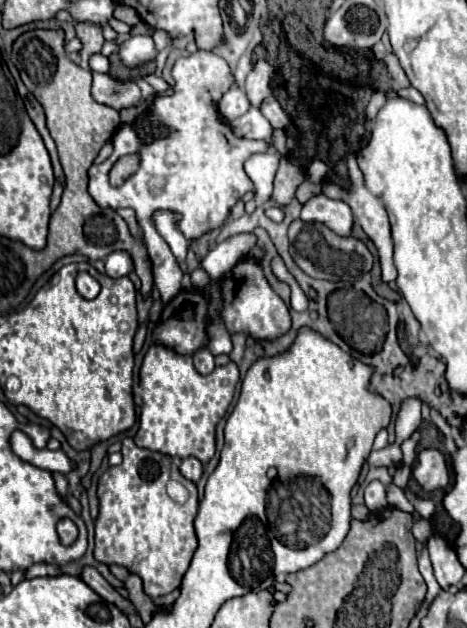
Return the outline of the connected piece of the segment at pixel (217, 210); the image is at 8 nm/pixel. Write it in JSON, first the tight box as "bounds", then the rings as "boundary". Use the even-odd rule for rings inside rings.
{"bounds":[89,50,269,304],"boundary":[[[197,50],[195,54],[187,56],[187,58],[179,58],[177,60],[177,84],[173,88],[171,96],[155,96],[151,108],[147,108],[143,112],[145,124],[151,130],[153,138],[145,138],[143,134],[139,134],[137,124],[121,124],[115,134],[113,134],[113,154],[103,162],[103,164],[93,164],[89,168],[89,194],[93,196],[93,200],[97,202],[97,206],[101,208],[133,208],[137,212],[137,222],[143,230],[143,242],[147,246],[147,254],[151,260],[151,268],[153,268],[153,284],[161,294],[161,300],[167,304],[179,290],[181,290],[181,278],[183,272],[179,268],[179,264],[175,262],[175,256],[171,254],[169,248],[163,248],[161,236],[155,230],[153,224],[153,214],[157,210],[169,210],[169,212],[177,212],[179,214],[179,230],[185,230],[187,238],[197,238],[207,230],[219,228],[223,224],[223,220],[227,218],[227,214],[231,212],[231,208],[235,206],[235,202],[245,194],[255,190],[253,182],[249,180],[249,176],[243,170],[245,160],[251,154],[257,152],[267,152],[269,150],[269,142],[265,140],[245,140],[233,134],[233,130],[229,128],[229,124],[223,122],[221,114],[219,114],[219,100],[221,96],[233,86],[233,74],[227,66],[227,62],[223,58],[219,58],[213,52],[205,52],[205,50]],[[127,154],[139,154],[139,170],[127,178],[121,186],[113,188],[109,184],[109,170],[111,166]]]}

